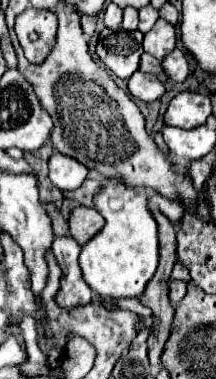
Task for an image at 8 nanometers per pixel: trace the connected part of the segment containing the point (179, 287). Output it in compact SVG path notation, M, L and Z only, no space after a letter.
M175 281L169 284L169 301L176 306L186 294L187 287L184 281Z

